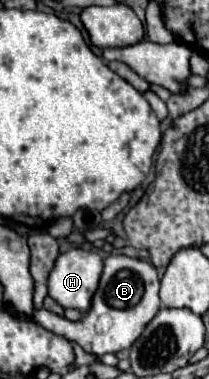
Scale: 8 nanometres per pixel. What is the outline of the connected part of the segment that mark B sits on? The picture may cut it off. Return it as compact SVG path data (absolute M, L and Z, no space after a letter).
M109 255L105 259L105 269L101 273L99 289L93 295L91 309L87 311L87 315L83 315L81 321L71 323L65 317L57 317L55 313L45 309L33 311L33 319L47 331L73 339L87 353L101 357L105 353L119 353L123 349L129 349L139 339L147 323L155 317L159 307L161 301L157 269L143 259L131 259L127 255Z

